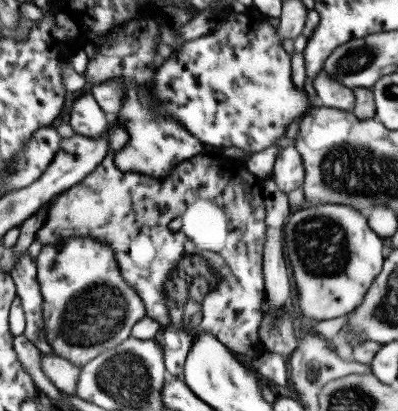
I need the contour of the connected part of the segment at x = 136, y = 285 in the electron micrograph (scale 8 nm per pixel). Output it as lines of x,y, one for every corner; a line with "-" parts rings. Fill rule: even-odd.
110,123
108,127
106,156
103,157
103,160
95,166
83,180
80,180
77,184
71,186
71,188
61,192
54,202
47,203
46,217
39,227
39,230
34,233
34,239
37,239
43,247
55,246
62,243
62,240
66,236
93,237
98,241
105,241
108,244
108,247
114,252
117,266
119,267
119,272
123,280
142,300
144,316
152,318
160,324
160,330
157,331
153,340
157,343
157,346
161,348
163,366
170,378
180,377
185,362
185,356
187,356
187,351
189,351
189,336
185,334
183,340
181,340
181,332
171,330
169,326
175,328
181,327
187,333
193,333
195,330
198,332
209,332
227,348
230,354
241,354
242,356
248,357
254,356
254,350
256,350
256,347
260,347
257,340
257,331
259,323
262,322
262,304
265,302
266,296
262,275
262,252
263,243
265,242
265,207
262,201
262,180
247,171
245,162
229,157
224,158
218,154
203,155
199,153
198,155
192,156
190,159
181,161
170,170
167,176
164,176
164,179
154,179
152,176
147,176
146,174
122,171
115,166
114,156
115,153
119,153
119,150
127,145
128,140
129,137
125,129
-
177,216
183,218
185,228
177,232
172,232
167,227
167,224
169,224
173,218
177,218

